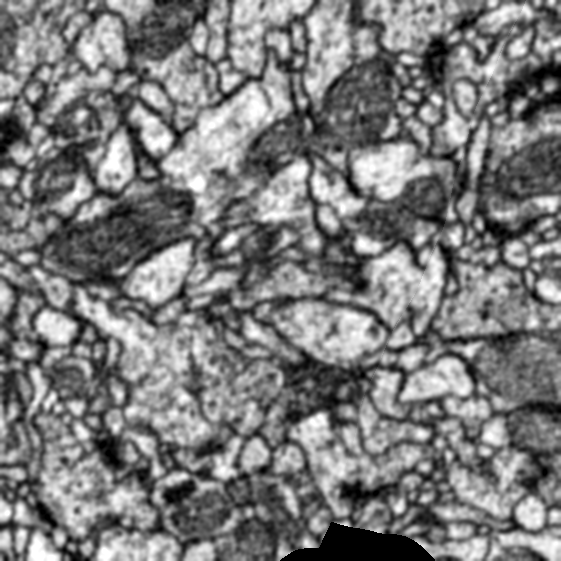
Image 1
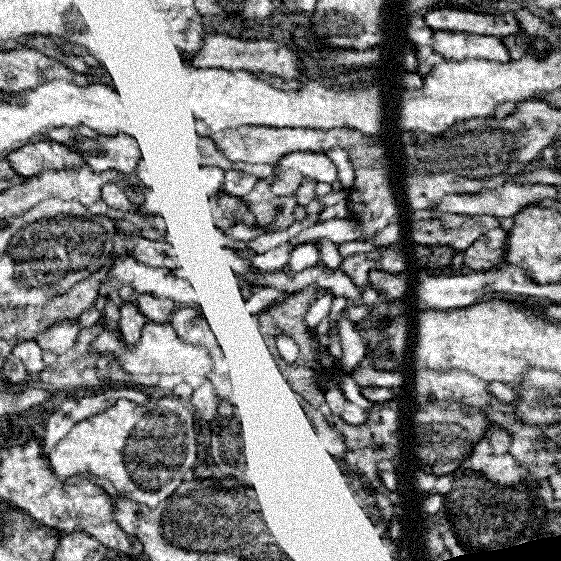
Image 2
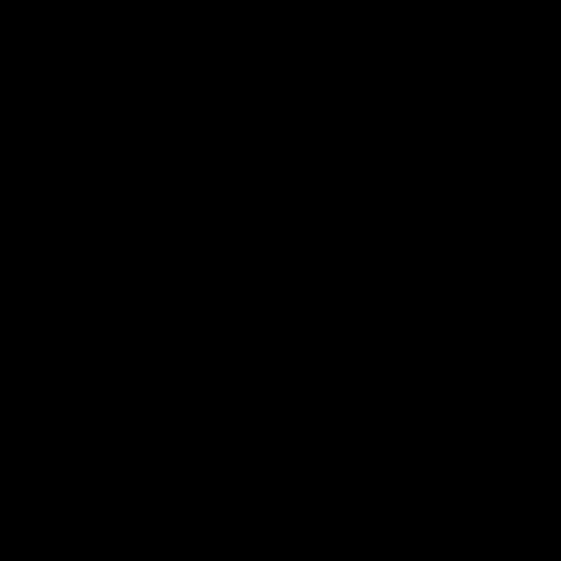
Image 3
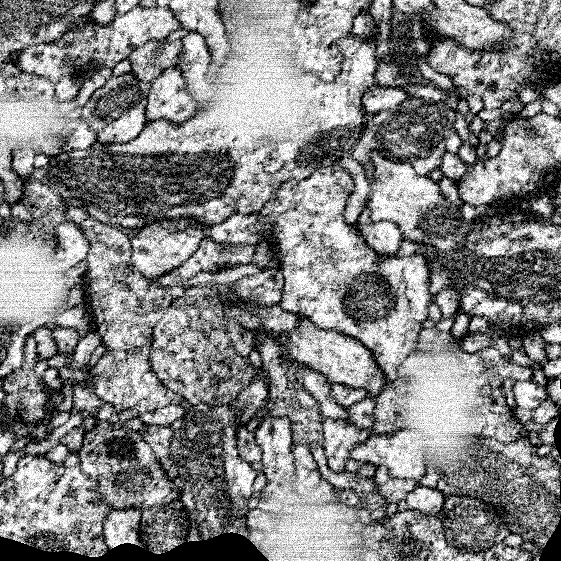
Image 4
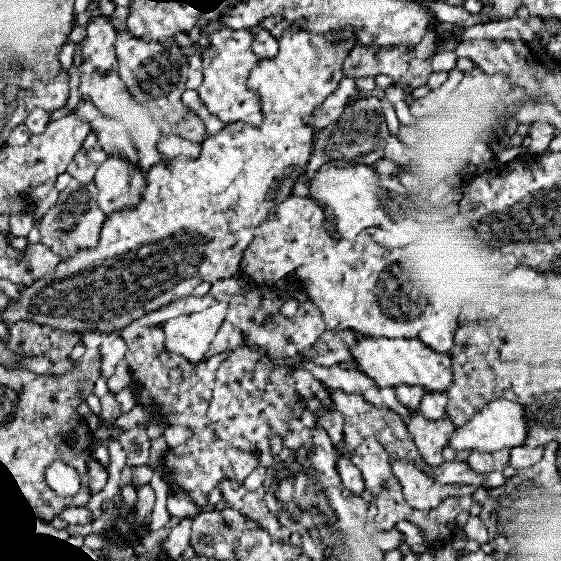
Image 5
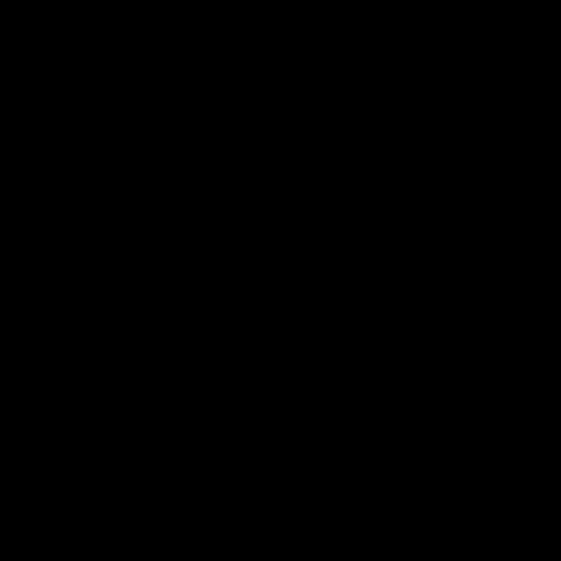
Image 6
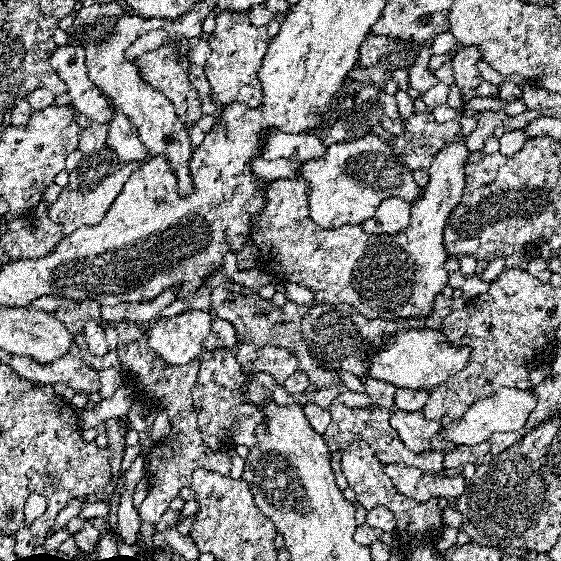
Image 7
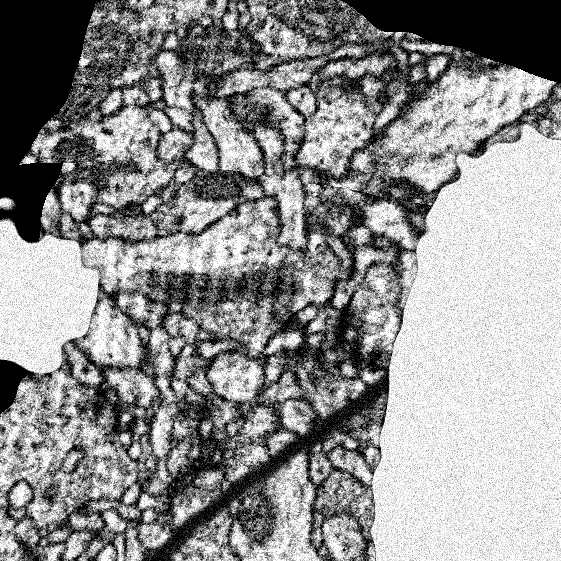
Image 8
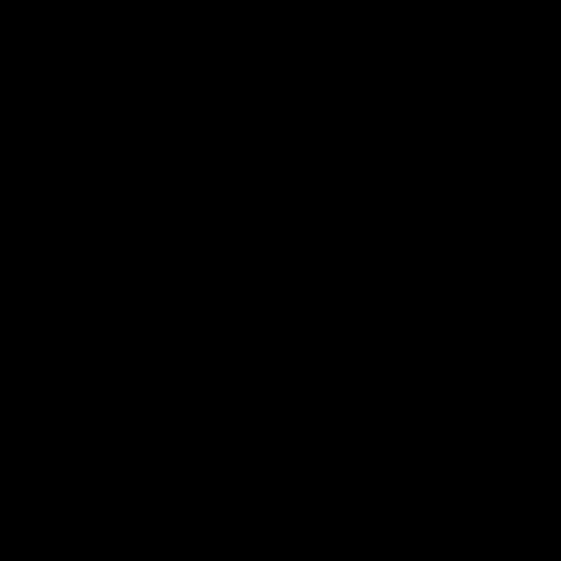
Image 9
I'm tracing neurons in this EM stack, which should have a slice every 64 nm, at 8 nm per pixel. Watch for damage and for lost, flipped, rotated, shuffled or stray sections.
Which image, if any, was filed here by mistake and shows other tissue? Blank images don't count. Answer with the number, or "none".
2

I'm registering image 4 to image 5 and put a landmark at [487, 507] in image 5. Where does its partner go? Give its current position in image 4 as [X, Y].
[367, 526]

